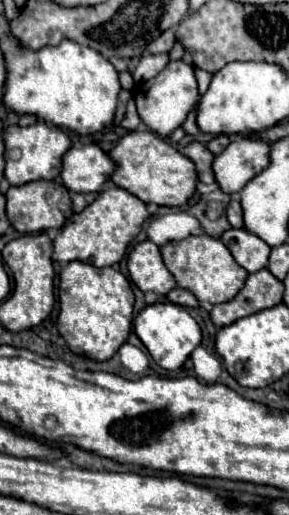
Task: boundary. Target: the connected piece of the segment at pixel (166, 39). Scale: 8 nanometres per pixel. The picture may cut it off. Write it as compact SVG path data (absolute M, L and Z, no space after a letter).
M168 29L168 31L164 31L158 39L154 39L154 41L148 45L148 51L150 51L150 53L168 53L174 43L176 43L174 29Z

